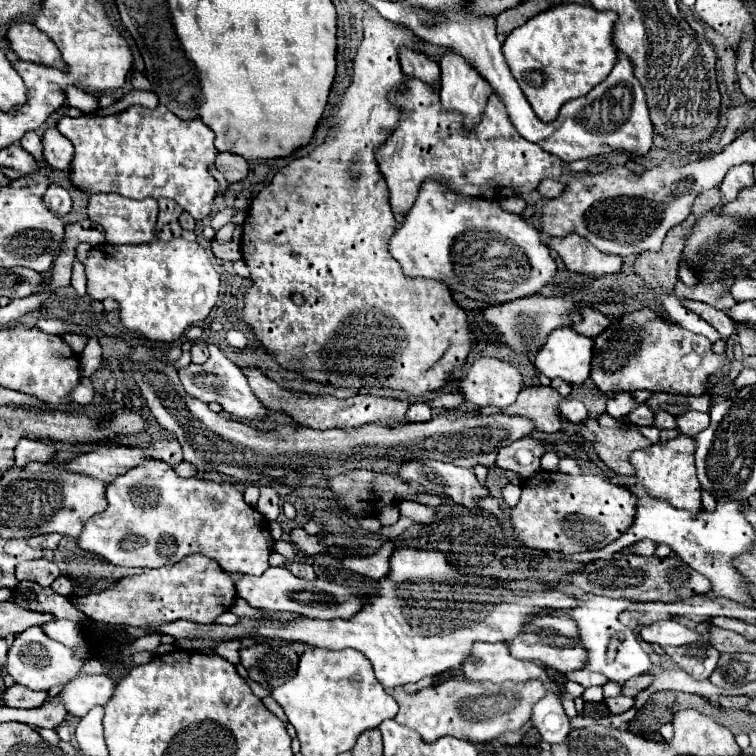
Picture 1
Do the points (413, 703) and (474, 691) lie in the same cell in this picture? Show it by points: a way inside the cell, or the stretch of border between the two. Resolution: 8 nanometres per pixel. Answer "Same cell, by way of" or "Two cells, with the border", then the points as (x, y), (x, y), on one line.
Same cell, by way of (438, 701)

